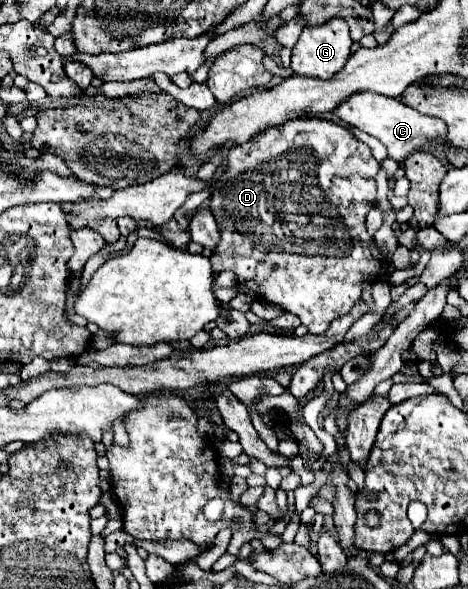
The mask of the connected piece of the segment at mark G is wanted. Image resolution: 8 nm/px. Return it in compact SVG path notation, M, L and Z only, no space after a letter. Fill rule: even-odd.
M331 19L329 23L307 27L307 29L303 29L297 45L293 47L291 69L295 75L301 75L301 77L329 79L337 71L341 71L343 65L347 63L347 59L351 55L351 43L353 43L353 39L349 35L349 27L347 27L347 23L343 23L343 19Z

